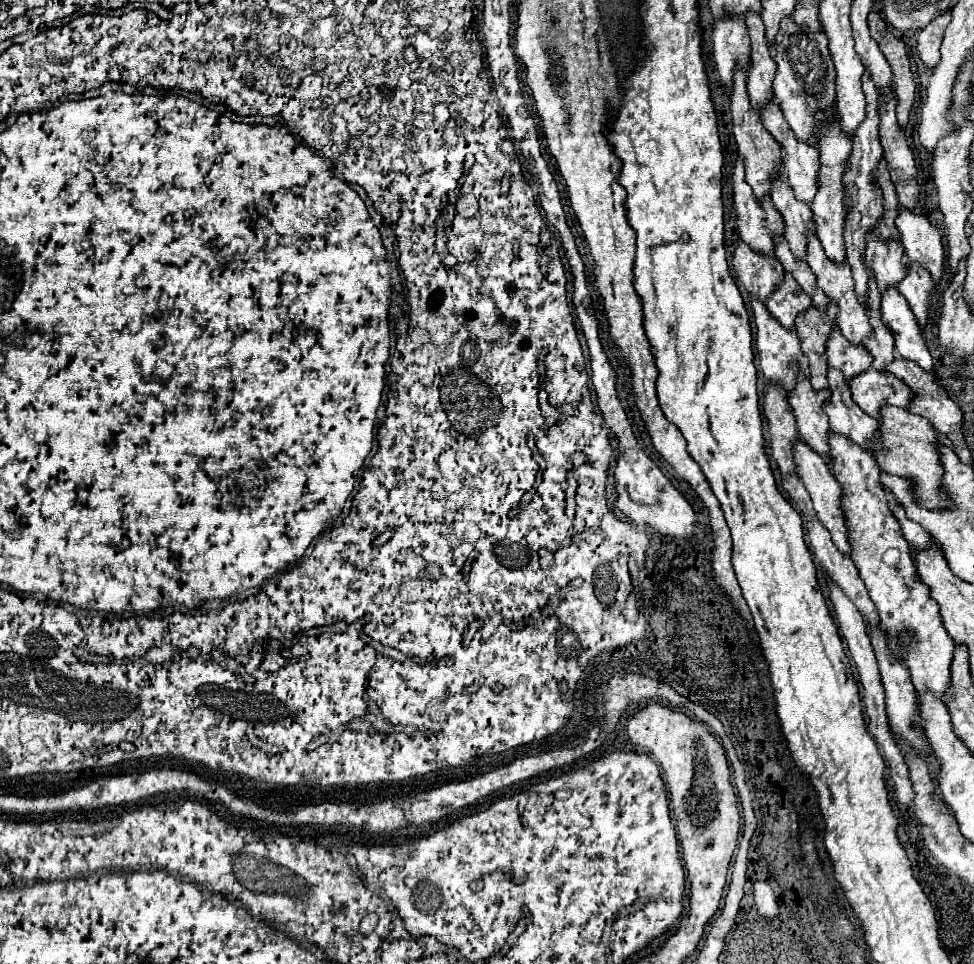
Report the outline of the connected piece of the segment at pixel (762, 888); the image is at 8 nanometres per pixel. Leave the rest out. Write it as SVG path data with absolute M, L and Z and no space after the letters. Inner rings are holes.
M752 881L752 891L754 891L754 903L758 909L758 915L764 919L778 917L780 907L778 907L772 887L766 881Z

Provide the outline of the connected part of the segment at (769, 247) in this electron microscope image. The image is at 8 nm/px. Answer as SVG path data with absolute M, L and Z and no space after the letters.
M738 159L736 165L734 165L732 183L734 183L734 209L738 213L738 231L740 231L742 241L748 243L748 247L752 251L762 253L766 257L774 257L776 255L776 247L774 247L776 241L774 239L776 237L784 237L784 219L782 219L782 215L778 213L778 209L774 207L770 197L766 197L764 201L756 201L756 197L752 193L752 187L744 179L742 159Z

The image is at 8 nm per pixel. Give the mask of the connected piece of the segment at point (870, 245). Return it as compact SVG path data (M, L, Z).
M874 233L866 241L864 263L874 273L880 293L884 293L884 289L896 287L908 273L902 245L898 241L880 241Z

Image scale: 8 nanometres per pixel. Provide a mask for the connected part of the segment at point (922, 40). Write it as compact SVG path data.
M944 11L934 21L930 21L924 29L918 31L918 55L928 67L936 67L940 61L942 37L948 21L950 21L950 11Z

